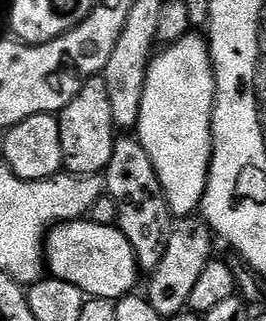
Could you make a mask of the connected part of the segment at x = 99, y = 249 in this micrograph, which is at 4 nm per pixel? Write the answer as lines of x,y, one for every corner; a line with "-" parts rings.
89,220
63,222
62,225
54,227
46,236
44,262
53,277
68,280
68,284
76,284
76,288
80,288
83,294
92,298
125,298
135,289
134,285
140,277
132,244
128,244
121,230
117,226
101,226

